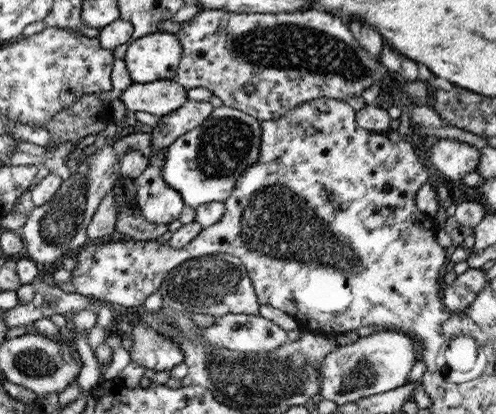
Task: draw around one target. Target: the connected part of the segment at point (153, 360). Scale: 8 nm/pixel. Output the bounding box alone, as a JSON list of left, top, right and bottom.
[130,324,184,374]

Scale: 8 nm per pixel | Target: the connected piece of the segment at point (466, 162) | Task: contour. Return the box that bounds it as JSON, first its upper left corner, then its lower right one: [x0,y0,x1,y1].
[430,139,480,180]

